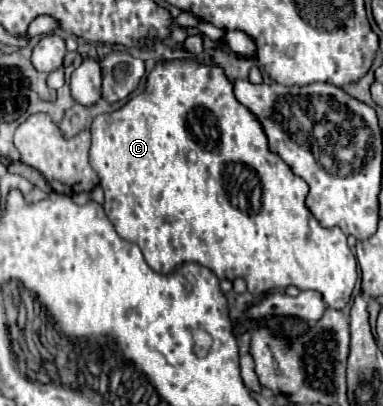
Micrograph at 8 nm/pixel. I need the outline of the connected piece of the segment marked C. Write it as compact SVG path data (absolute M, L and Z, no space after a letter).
M196 60L158 62L154 66L154 70L148 74L144 92L134 96L120 110L116 110L112 114L96 116L90 130L92 130L90 164L100 176L100 186L106 196L104 210L106 210L110 222L114 224L116 232L120 234L120 238L140 246L140 250L152 270L156 270L160 274L170 274L182 262L196 262L196 264L208 266L220 280L244 278L248 284L248 292L254 296L262 296L268 290L286 288L292 284L300 290L318 290L324 296L326 306L330 306L330 308L342 310L348 304L354 284L356 284L356 278L358 278L358 266L356 266L356 258L354 258L352 250L348 248L346 234L338 228L322 228L320 222L316 222L316 218L312 218L310 210L304 204L306 194L308 194L308 184L300 176L296 176L280 156L276 156L268 150L268 140L266 140L266 134L264 134L260 122L256 122L256 118L252 118L252 112L248 108L244 108L244 106L240 106L240 102L236 102L232 82L224 76L222 68L208 66L208 64L202 64Z

